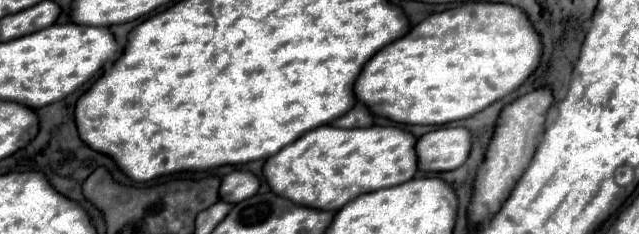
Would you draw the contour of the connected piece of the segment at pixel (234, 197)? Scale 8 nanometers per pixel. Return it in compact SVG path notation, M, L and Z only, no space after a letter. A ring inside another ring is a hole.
M233 171L229 173L219 187L221 201L225 203L239 203L251 197L259 189L259 179L249 171Z

